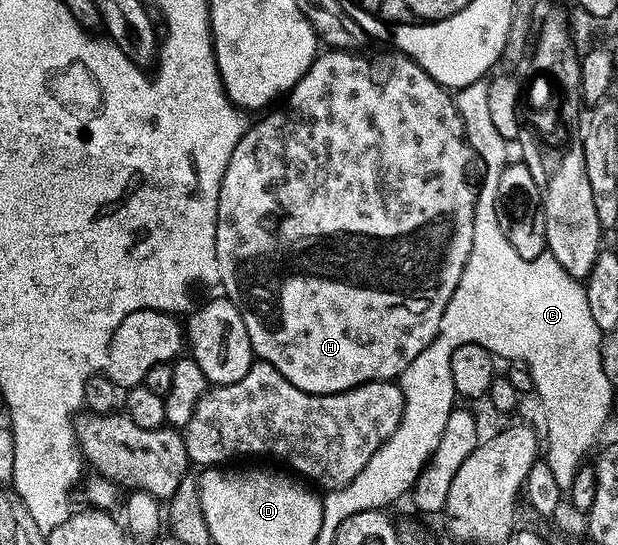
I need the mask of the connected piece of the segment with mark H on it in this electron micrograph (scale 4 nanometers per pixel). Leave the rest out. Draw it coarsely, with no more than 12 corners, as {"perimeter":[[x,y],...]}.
{"perimeter":[[322,53],[219,192],[308,394],[400,379],[475,244],[454,95]]}

